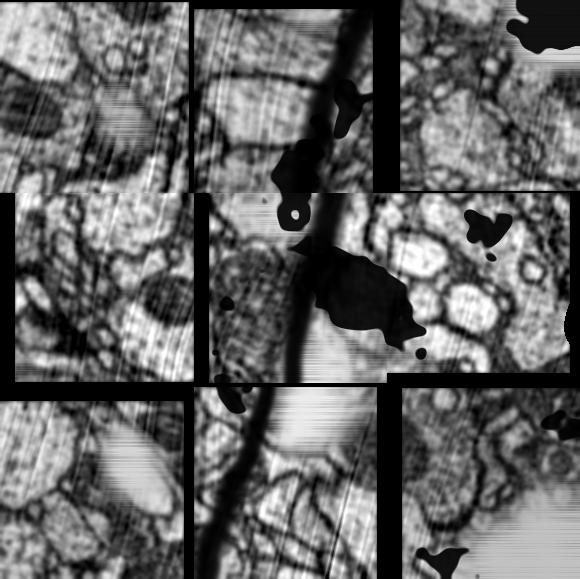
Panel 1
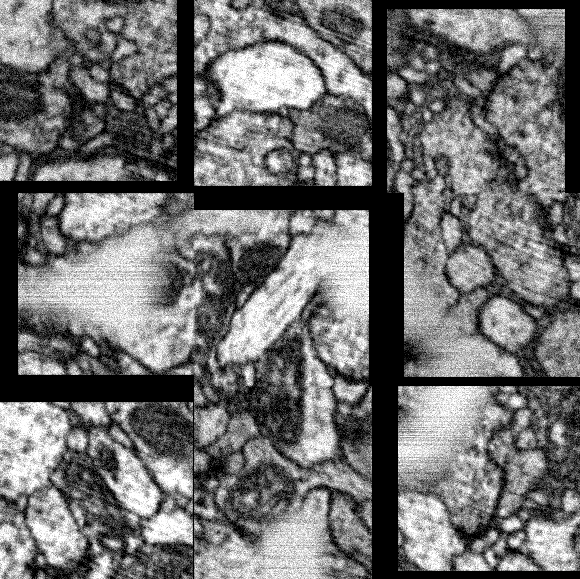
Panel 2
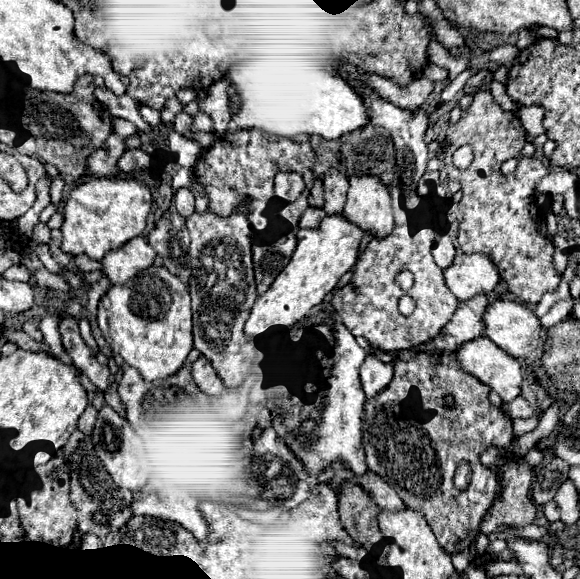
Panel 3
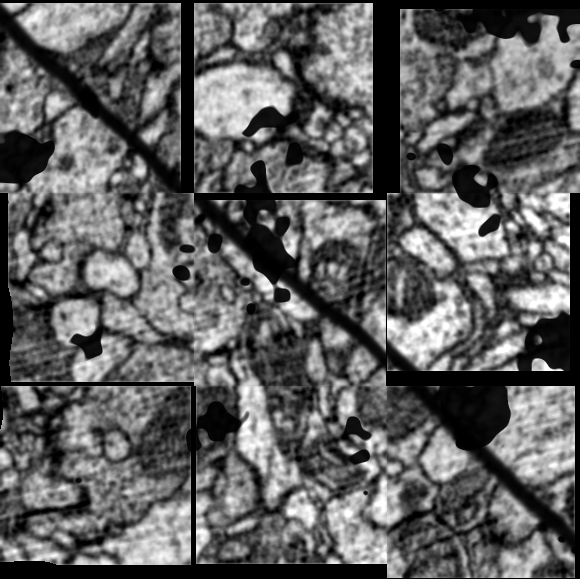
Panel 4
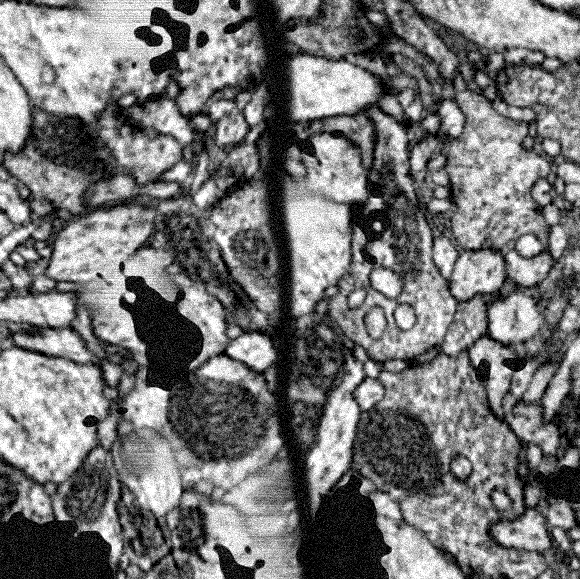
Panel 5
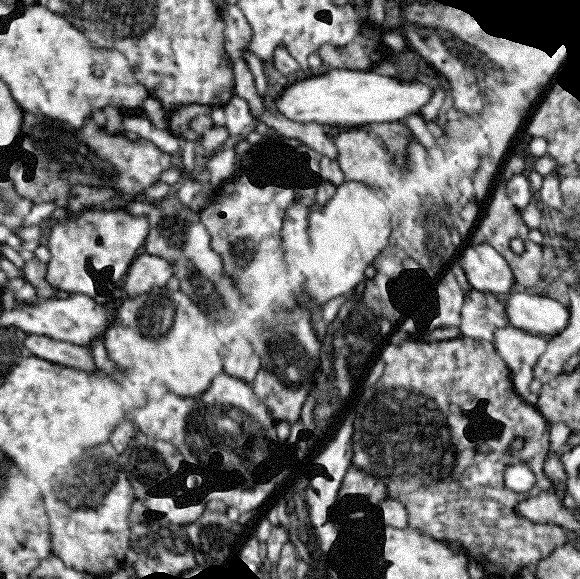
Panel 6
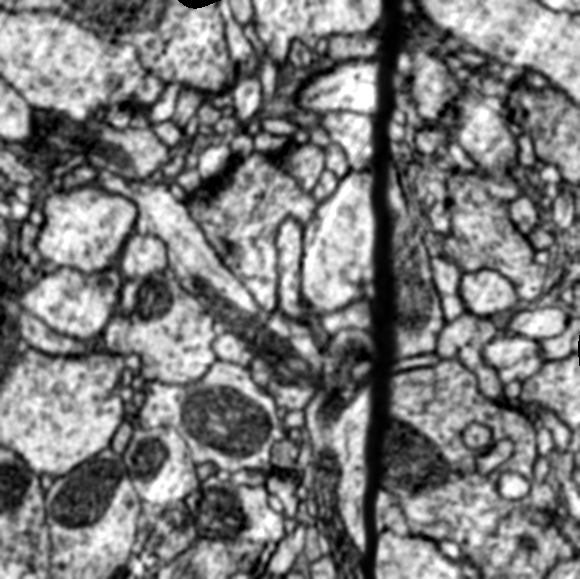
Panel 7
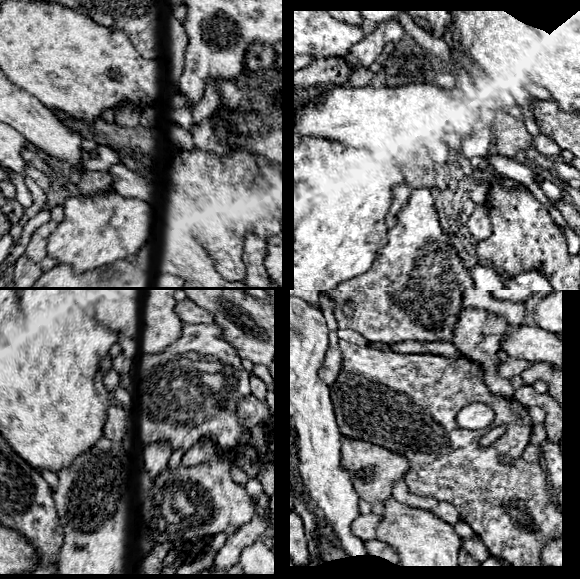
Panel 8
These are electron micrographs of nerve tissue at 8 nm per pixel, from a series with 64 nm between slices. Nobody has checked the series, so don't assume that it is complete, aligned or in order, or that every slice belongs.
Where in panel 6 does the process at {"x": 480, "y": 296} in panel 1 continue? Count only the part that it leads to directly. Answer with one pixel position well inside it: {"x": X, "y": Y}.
{"x": 531, "y": 313}

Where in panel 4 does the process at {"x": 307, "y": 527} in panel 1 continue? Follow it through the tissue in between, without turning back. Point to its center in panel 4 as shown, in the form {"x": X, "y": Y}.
{"x": 235, "y": 490}

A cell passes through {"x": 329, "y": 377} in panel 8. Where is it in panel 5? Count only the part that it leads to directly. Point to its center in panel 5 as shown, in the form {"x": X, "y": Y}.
{"x": 369, "y": 394}

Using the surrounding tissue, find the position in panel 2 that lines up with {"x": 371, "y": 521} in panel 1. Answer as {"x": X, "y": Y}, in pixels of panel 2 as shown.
{"x": 424, "y": 517}

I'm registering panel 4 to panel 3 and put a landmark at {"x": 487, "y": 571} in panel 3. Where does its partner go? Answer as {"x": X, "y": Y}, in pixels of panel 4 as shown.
{"x": 80, "y": 536}

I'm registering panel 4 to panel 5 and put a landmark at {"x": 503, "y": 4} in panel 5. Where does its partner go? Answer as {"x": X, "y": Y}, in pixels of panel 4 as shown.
{"x": 53, "y": 12}

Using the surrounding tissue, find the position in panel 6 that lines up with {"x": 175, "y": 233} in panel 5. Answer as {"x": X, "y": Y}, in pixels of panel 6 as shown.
{"x": 170, "y": 239}

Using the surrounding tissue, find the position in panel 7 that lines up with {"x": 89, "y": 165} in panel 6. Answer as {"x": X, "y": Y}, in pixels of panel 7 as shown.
{"x": 90, "y": 144}

